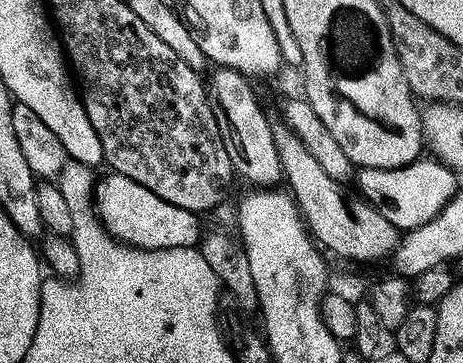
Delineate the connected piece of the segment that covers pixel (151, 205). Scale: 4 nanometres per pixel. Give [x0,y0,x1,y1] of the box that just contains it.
[93,172,201,251]

